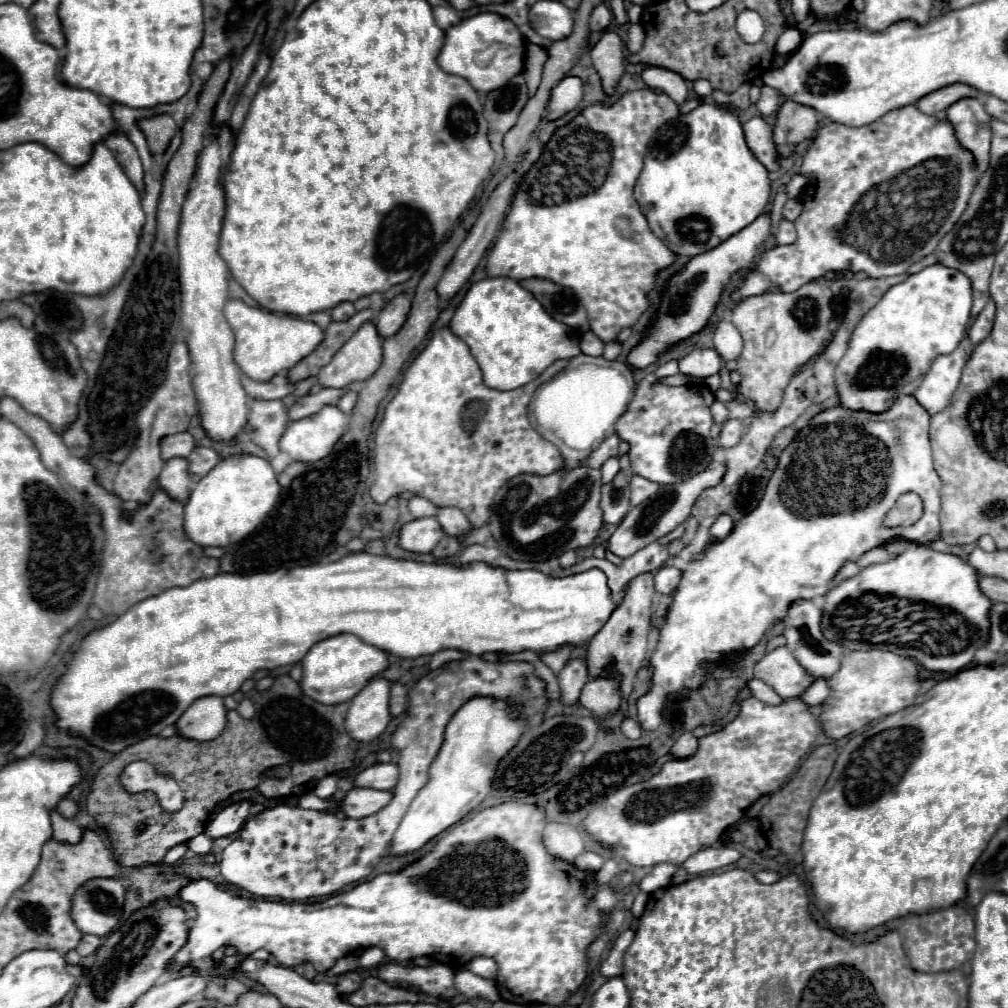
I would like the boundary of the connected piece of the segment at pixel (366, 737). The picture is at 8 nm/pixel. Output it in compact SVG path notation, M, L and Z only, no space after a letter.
M374 677L350 701L350 709L346 715L346 731L354 741L374 741L384 733L390 723L388 699L390 681L384 677Z

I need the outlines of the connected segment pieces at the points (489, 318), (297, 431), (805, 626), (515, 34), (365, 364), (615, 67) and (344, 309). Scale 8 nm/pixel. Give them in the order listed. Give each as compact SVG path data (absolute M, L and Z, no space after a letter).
M486 277L474 283L456 307L450 331L470 347L482 369L484 385L500 391L518 389L534 381L554 361L580 355L576 331L548 317L532 293L508 277Z
M324 407L314 417L290 421L280 437L280 449L294 461L320 461L348 429L348 415L338 407Z
M794 601L786 613L784 621L784 637L788 641L788 649L794 653L794 657L800 661L804 669L808 669L814 677L830 677L840 669L840 659L844 655L844 647L838 643L830 643L824 639L820 631L820 617L822 609L814 601Z
M478 13L446 29L444 47L438 55L438 65L452 75L464 77L476 91L490 93L504 87L514 75L524 69L526 39L522 39L516 25L498 13Z
M364 323L350 341L318 373L322 387L348 387L354 381L368 379L382 361L382 341L374 323Z
M604 31L600 41L592 47L592 63L602 79L606 95L614 95L618 81L624 75L624 49L626 43L614 31Z
M340 303L340 305L336 305L336 307L332 309L332 319L334 319L334 321L344 321L344 319L352 317L354 313L356 313L354 303Z

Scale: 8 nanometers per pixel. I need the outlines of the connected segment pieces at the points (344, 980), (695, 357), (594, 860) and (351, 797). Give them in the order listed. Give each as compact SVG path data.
M352 971L352 973L340 975L336 987L338 987L338 991L340 991L342 995L350 995L350 993L354 993L356 989L360 989L360 983L362 983L362 977L360 977L356 971Z
M696 349L678 361L678 369L682 375L706 379L722 369L722 359L712 349Z
M584 851L582 855L578 855L574 859L574 865L580 869L586 869L586 871L598 871L600 863L604 863L604 857L594 853L594 851Z
M352 789L346 793L342 801L342 811L350 819L360 819L360 817L370 817L378 813L388 801L392 799L390 791L376 789Z

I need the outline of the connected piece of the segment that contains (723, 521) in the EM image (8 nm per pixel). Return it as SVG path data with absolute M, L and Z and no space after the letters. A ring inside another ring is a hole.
M726 513L720 515L716 523L710 527L710 541L722 541L732 531L732 527L734 527L732 517L728 517Z

